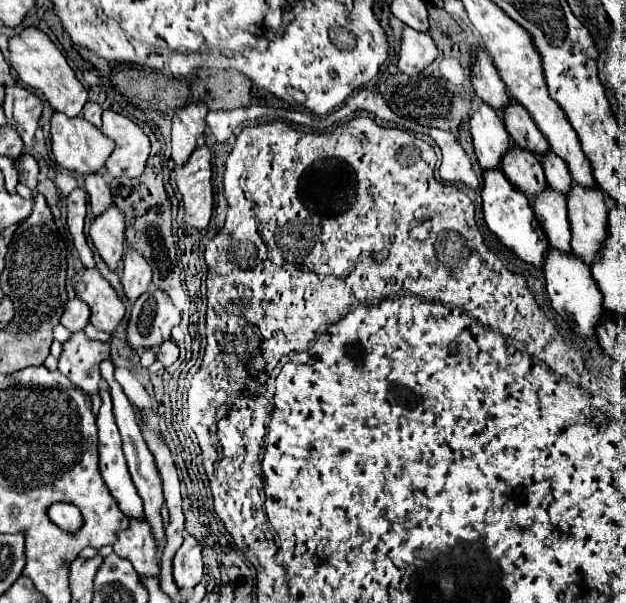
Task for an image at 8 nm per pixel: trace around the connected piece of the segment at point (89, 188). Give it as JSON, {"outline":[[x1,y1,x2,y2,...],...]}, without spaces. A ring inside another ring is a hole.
{"outline":[[102,174,86,176,84,188,88,192,88,200,90,200,90,208,92,208,94,218,98,218,102,212,106,212,112,206,112,194,110,194,110,188,106,186]]}

